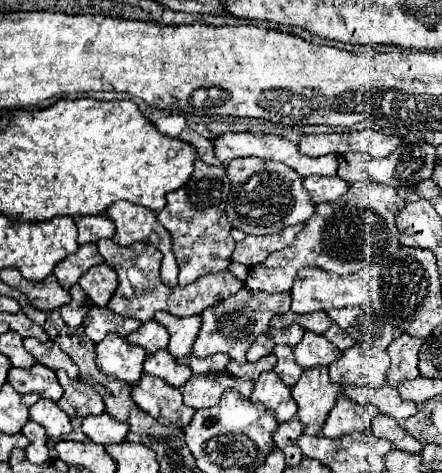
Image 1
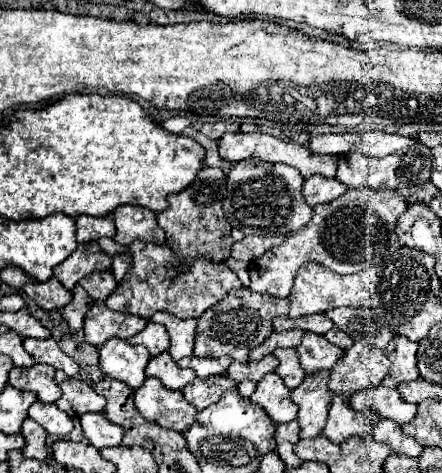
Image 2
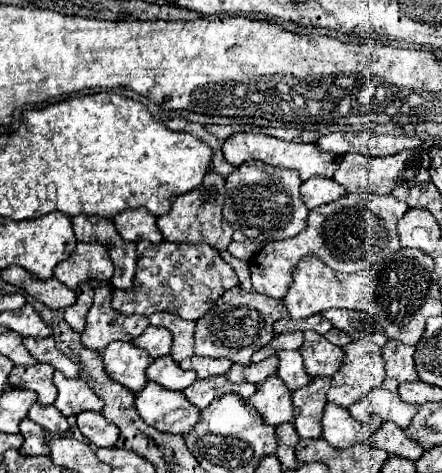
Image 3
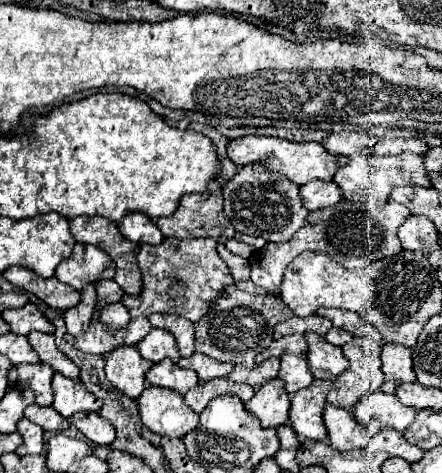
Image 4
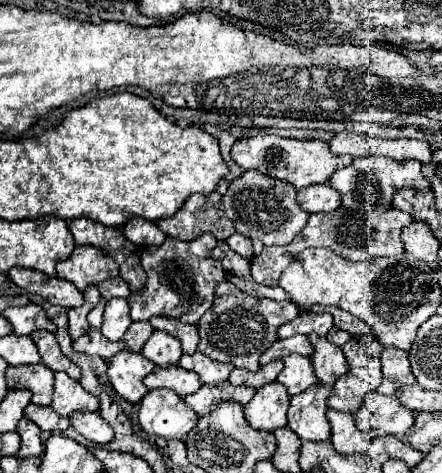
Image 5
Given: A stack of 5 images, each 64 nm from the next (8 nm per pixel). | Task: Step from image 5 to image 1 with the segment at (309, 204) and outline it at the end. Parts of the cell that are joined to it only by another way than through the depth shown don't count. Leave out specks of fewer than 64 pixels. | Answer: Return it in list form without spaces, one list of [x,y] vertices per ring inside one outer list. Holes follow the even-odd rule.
[[[308,176],[304,180],[304,188],[312,196],[314,204],[322,204],[322,202],[334,202],[336,198],[340,198],[342,194],[346,194],[348,188],[350,188],[350,184],[344,182],[344,180],[340,180],[338,176],[332,176],[332,178]]]

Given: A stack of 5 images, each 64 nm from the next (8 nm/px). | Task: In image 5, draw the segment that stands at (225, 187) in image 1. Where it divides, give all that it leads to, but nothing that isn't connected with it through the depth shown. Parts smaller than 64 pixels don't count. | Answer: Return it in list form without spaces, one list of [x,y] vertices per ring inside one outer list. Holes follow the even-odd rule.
[[[218,190],[210,196],[192,194],[174,216],[162,218],[158,226],[166,236],[178,240],[196,240],[202,234],[214,234],[218,242],[224,242],[236,232],[234,224],[224,214]]]

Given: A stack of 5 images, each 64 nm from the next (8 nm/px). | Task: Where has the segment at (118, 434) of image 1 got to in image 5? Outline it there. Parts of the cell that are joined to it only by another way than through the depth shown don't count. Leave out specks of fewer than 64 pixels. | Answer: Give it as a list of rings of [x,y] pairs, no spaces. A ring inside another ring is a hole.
[[[74,412],[70,414],[70,424],[94,444],[108,444],[114,438],[110,424],[98,412]]]

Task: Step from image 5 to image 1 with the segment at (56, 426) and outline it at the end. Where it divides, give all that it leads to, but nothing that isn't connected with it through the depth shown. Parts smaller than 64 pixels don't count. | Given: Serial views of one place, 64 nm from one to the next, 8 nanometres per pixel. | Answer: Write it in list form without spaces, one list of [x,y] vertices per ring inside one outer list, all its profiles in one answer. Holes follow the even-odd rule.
[[[38,400],[32,408],[30,408],[30,420],[38,422],[40,426],[46,428],[46,434],[52,438],[64,438],[72,432],[70,426],[70,418],[58,408],[58,404],[54,400]]]

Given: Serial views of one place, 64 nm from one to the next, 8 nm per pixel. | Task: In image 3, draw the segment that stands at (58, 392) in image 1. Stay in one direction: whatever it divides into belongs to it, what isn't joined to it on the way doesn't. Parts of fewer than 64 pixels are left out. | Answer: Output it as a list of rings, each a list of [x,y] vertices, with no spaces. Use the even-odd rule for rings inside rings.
[[[36,364],[36,366],[14,366],[8,382],[12,388],[34,390],[38,394],[40,404],[54,404],[58,396],[58,388],[52,382],[54,368],[50,364]]]

